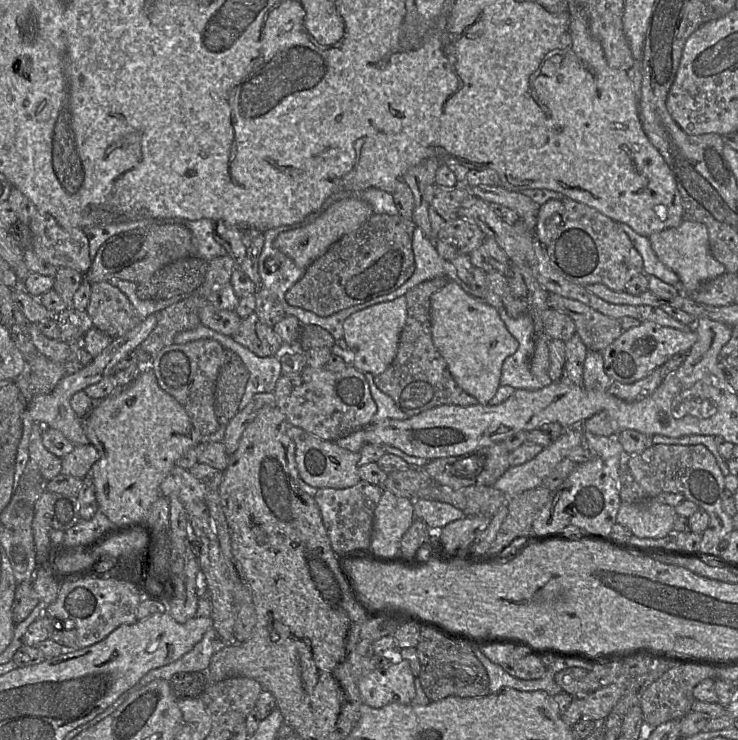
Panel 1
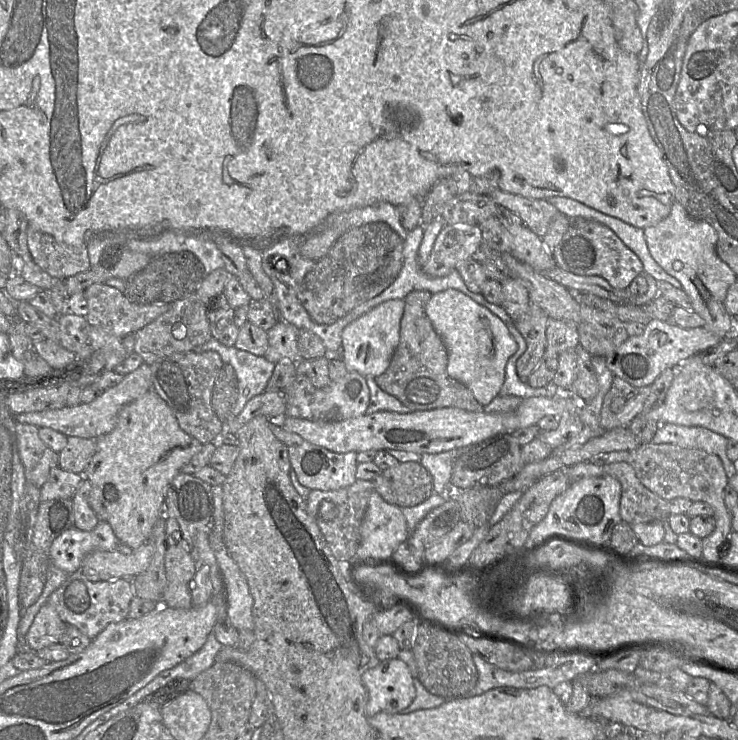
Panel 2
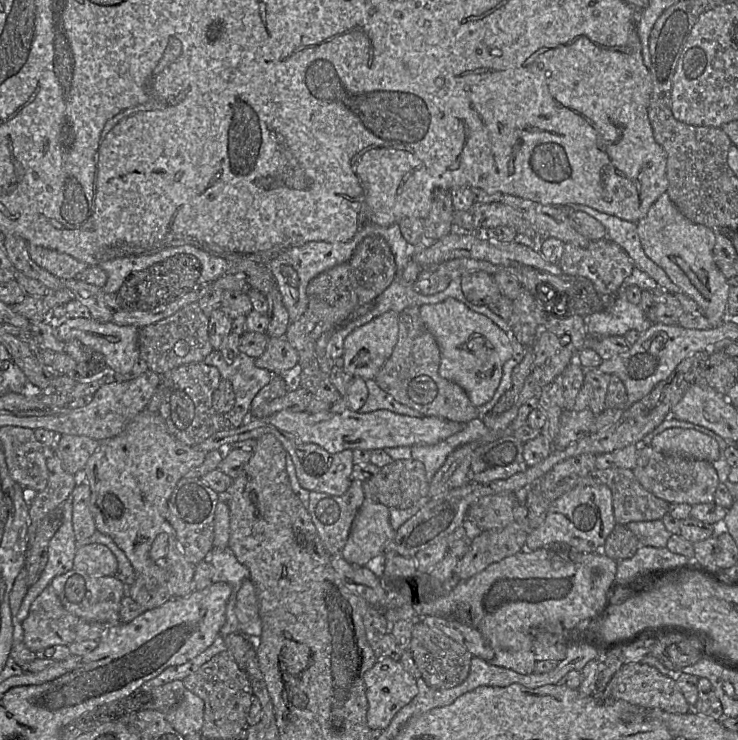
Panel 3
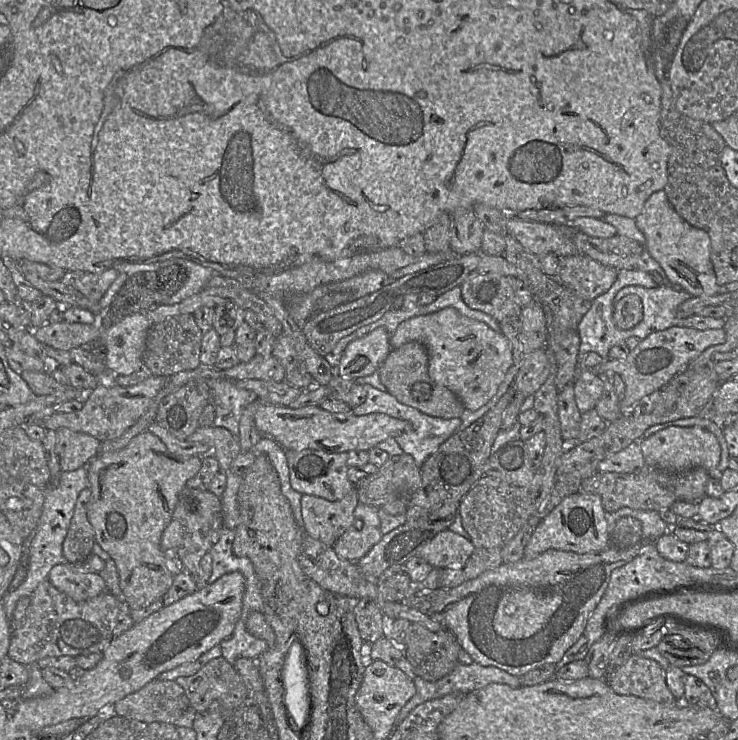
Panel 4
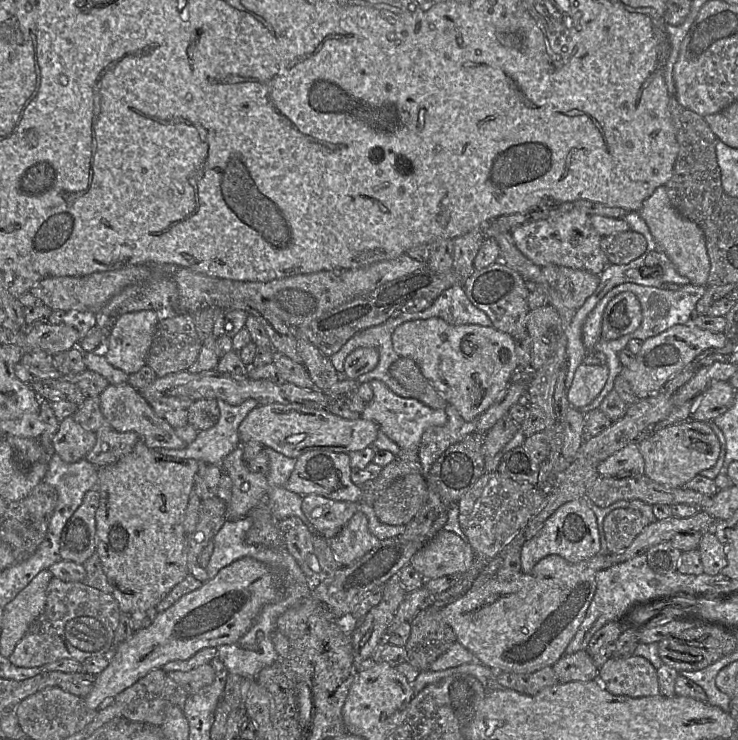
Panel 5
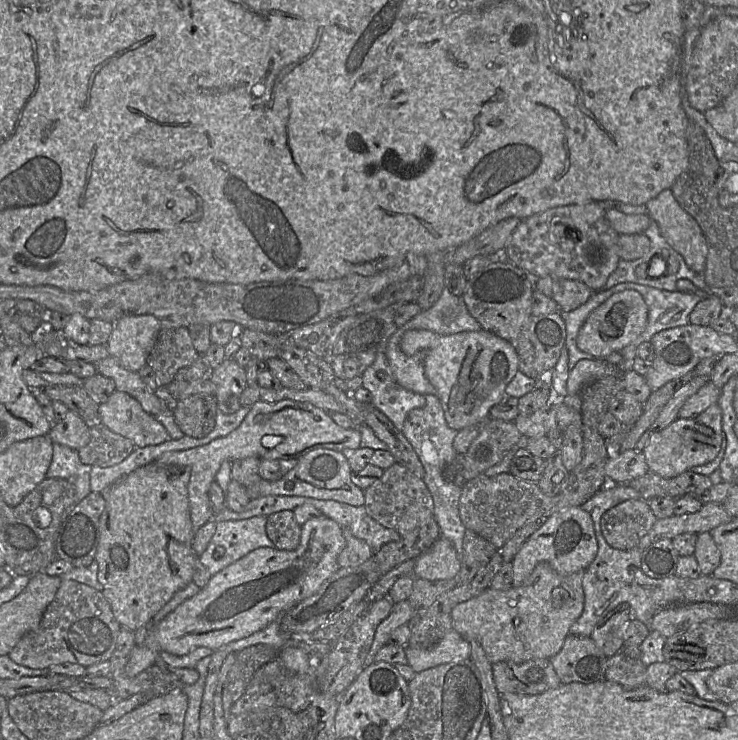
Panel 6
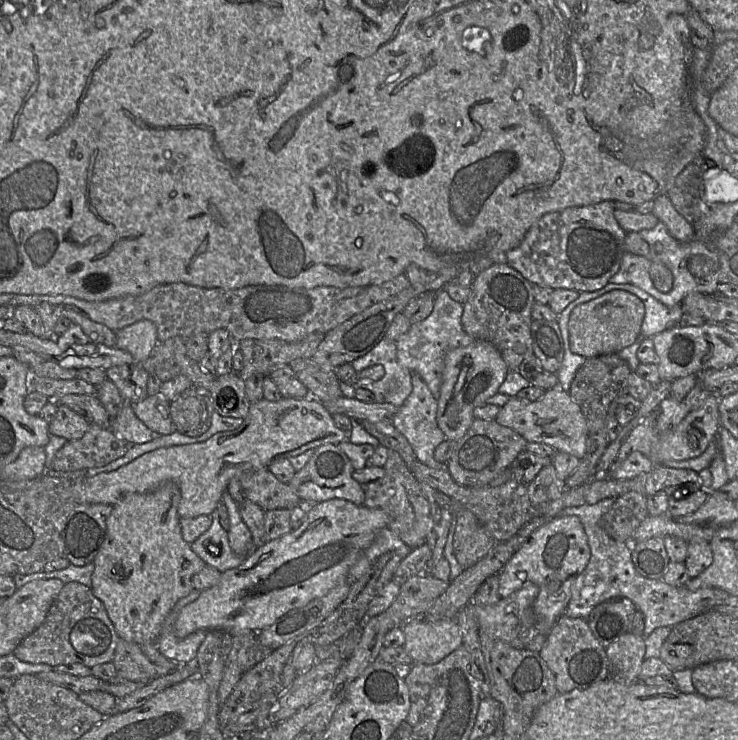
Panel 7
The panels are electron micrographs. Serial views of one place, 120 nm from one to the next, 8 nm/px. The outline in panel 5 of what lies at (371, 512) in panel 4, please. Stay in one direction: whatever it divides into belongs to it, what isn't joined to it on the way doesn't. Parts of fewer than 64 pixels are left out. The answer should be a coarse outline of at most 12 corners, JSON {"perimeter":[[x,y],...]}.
{"perimeter":[[357,511],[330,540],[341,566],[380,542]]}

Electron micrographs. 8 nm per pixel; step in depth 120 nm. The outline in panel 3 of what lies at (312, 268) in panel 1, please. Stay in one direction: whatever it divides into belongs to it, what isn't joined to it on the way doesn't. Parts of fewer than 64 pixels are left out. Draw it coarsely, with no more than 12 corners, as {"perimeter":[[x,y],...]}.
{"perimeter":[[366,237],[314,277],[284,335],[305,374],[315,345],[392,283],[394,255]]}

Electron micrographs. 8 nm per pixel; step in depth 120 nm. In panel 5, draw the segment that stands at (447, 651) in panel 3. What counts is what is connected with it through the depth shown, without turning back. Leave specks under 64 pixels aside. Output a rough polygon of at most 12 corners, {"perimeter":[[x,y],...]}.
{"perimeter":[[441,609],[410,622],[406,661],[419,671],[457,641]]}

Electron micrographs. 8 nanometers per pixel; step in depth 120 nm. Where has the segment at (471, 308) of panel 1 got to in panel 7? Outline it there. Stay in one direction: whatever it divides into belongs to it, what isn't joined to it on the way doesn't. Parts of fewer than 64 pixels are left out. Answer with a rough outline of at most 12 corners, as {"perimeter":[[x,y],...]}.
{"perimeter":[[487,341],[447,352],[437,411],[458,442],[508,367]]}

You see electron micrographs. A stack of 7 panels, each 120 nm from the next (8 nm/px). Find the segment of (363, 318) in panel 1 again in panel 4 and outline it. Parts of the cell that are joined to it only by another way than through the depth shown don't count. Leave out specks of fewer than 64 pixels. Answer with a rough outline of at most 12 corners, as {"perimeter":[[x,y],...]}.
{"perimeter":[[378,327],[348,344],[336,372],[372,375],[391,352]]}

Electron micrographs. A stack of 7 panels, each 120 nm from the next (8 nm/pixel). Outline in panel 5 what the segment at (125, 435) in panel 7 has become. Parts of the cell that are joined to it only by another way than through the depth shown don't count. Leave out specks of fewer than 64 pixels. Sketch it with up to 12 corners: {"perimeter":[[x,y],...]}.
{"perimeter":[[109,384],[100,410],[118,432],[136,432],[151,449],[186,443],[140,391]]}

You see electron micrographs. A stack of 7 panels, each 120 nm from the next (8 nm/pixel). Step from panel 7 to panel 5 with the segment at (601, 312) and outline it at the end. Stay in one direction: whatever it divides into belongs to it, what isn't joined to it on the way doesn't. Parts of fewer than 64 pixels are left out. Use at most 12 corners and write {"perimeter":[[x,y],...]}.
{"perimeter":[[632,292],[607,304],[601,338],[618,339],[642,323],[641,305]]}

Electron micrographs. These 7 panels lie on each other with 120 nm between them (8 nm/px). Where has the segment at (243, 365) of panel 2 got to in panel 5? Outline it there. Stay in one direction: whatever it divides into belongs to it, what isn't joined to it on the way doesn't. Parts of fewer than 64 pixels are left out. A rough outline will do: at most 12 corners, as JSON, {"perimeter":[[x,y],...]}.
{"perimeter":[[216,399],[218,422],[181,449],[157,449],[176,458],[222,467],[240,445],[239,426],[259,403]]}

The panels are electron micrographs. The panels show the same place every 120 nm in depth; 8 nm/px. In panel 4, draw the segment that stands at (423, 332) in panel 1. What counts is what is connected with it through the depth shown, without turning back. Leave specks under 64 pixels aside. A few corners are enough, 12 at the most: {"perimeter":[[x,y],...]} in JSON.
{"perimeter":[[419,342],[392,349],[379,368],[399,402],[443,419],[461,400],[428,373]]}

